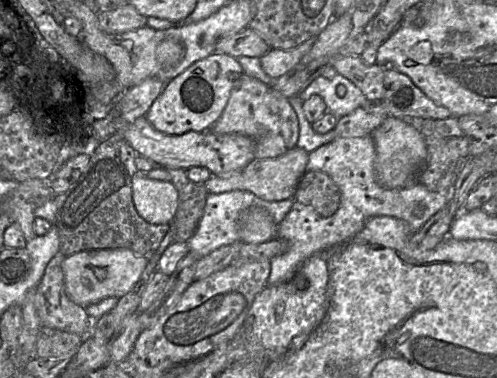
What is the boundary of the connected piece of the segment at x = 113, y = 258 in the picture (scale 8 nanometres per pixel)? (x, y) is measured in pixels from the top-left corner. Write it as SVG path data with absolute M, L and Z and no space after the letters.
M125 248L85 250L66 256L62 263L66 294L83 307L109 297L120 298L138 282L147 263L148 258Z

